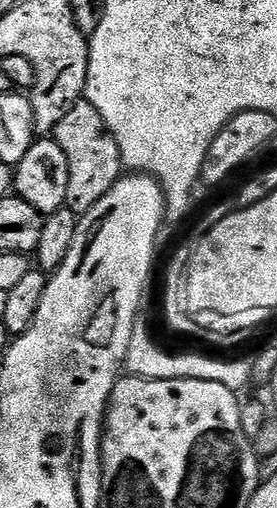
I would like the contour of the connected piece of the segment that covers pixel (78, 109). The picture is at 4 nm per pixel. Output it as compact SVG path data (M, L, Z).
M85 100L77 102L68 108L64 120L56 124L52 137L56 144L60 144L60 148L64 148L64 156L68 156L70 179L65 209L79 216L87 214L97 202L108 196L110 189L124 174L120 148L108 128L106 115Z

